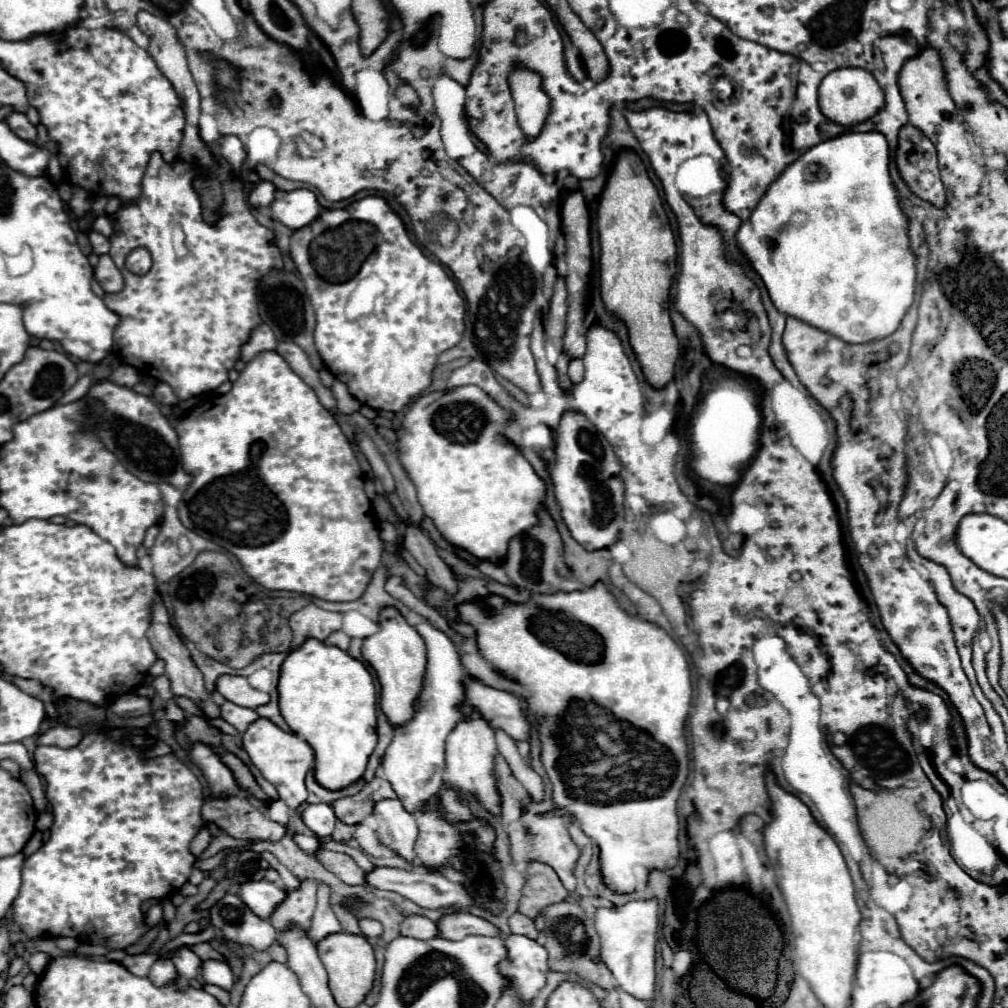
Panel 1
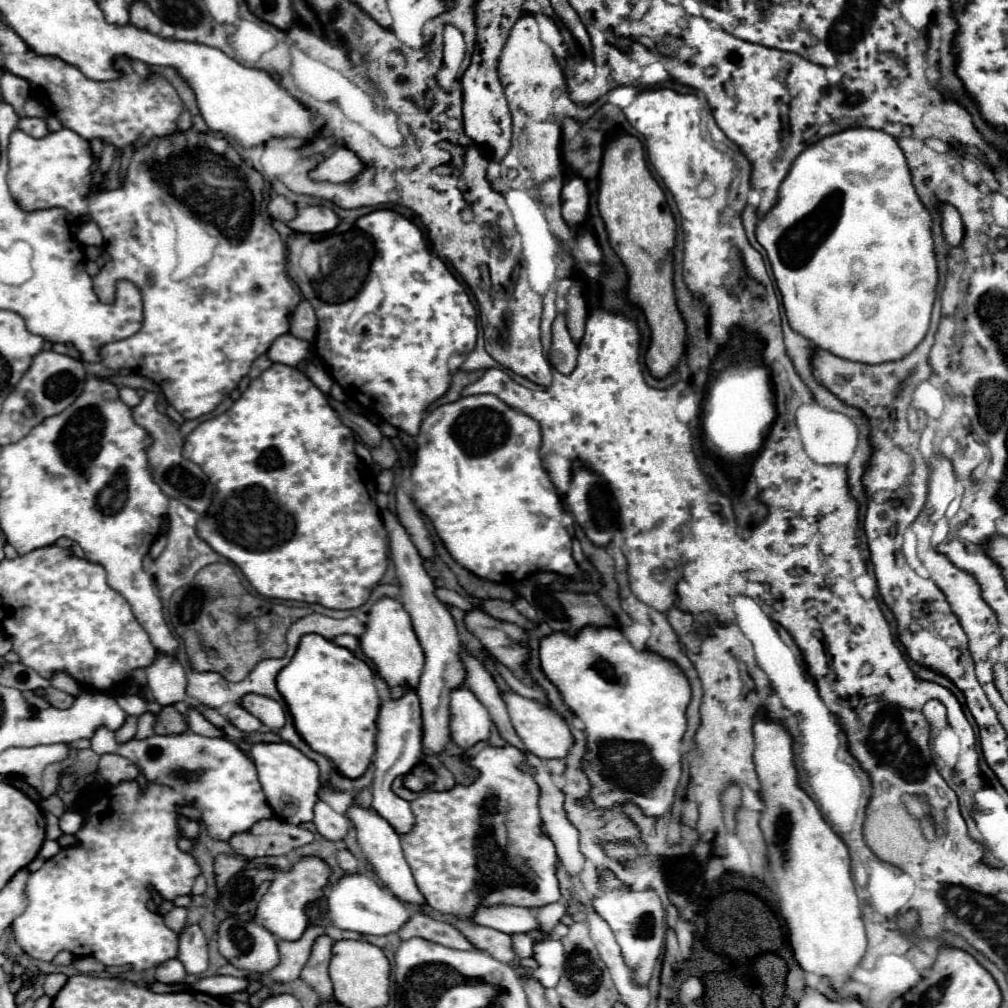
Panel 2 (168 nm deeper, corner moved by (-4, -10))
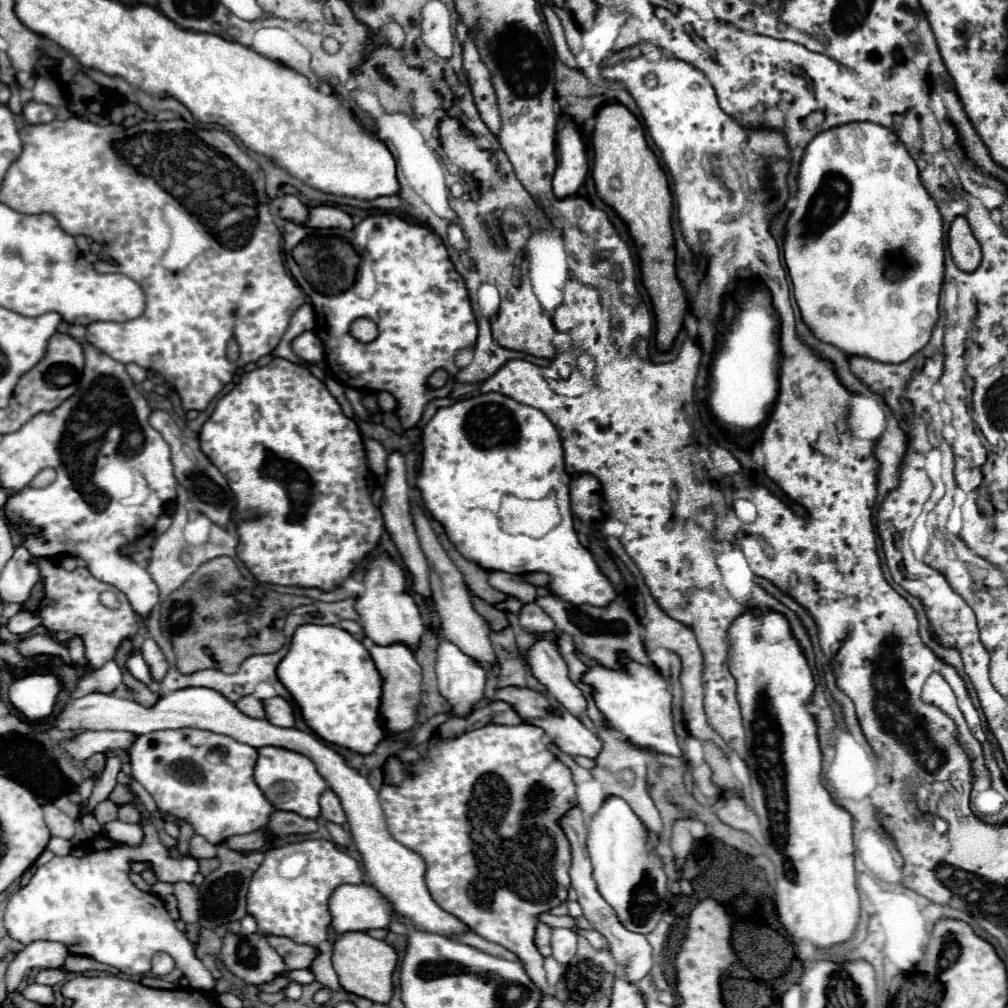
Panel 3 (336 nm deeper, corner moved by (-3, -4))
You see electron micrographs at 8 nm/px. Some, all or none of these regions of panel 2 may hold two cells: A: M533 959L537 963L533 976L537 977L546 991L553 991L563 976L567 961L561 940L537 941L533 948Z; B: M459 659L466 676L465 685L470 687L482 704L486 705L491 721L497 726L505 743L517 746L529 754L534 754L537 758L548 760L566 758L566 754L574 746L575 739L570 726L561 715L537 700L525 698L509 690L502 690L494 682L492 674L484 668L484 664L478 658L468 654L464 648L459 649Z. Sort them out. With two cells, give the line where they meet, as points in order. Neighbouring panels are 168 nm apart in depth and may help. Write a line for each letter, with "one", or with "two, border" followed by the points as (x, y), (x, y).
A: one
B: two, border (504, 691), (502, 696), (507, 714), (525, 749)

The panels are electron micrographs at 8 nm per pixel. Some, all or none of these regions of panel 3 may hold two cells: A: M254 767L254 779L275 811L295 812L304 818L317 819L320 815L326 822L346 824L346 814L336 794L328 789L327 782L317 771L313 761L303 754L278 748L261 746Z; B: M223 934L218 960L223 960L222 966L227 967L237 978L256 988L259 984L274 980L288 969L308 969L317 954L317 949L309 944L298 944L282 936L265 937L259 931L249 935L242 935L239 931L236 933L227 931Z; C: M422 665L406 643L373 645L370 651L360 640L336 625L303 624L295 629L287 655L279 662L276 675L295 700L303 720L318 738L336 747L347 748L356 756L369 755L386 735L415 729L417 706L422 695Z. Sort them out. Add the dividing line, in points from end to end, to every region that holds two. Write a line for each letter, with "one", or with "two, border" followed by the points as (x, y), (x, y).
A: two, border (328, 789), (318, 799), (320, 814)
B: two, border (267, 937), (268, 943), (288, 968)
C: two, border (370, 651), (370, 658), (381, 681), (378, 717), (387, 733)

